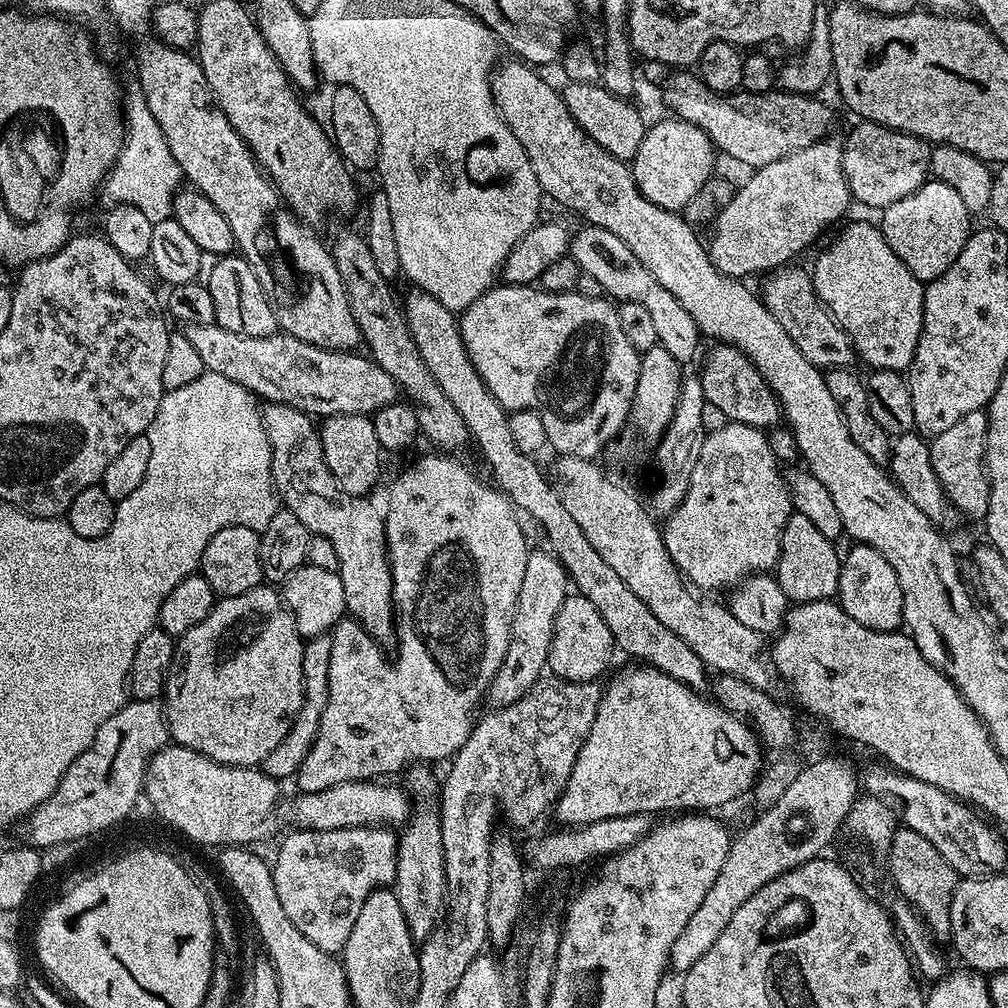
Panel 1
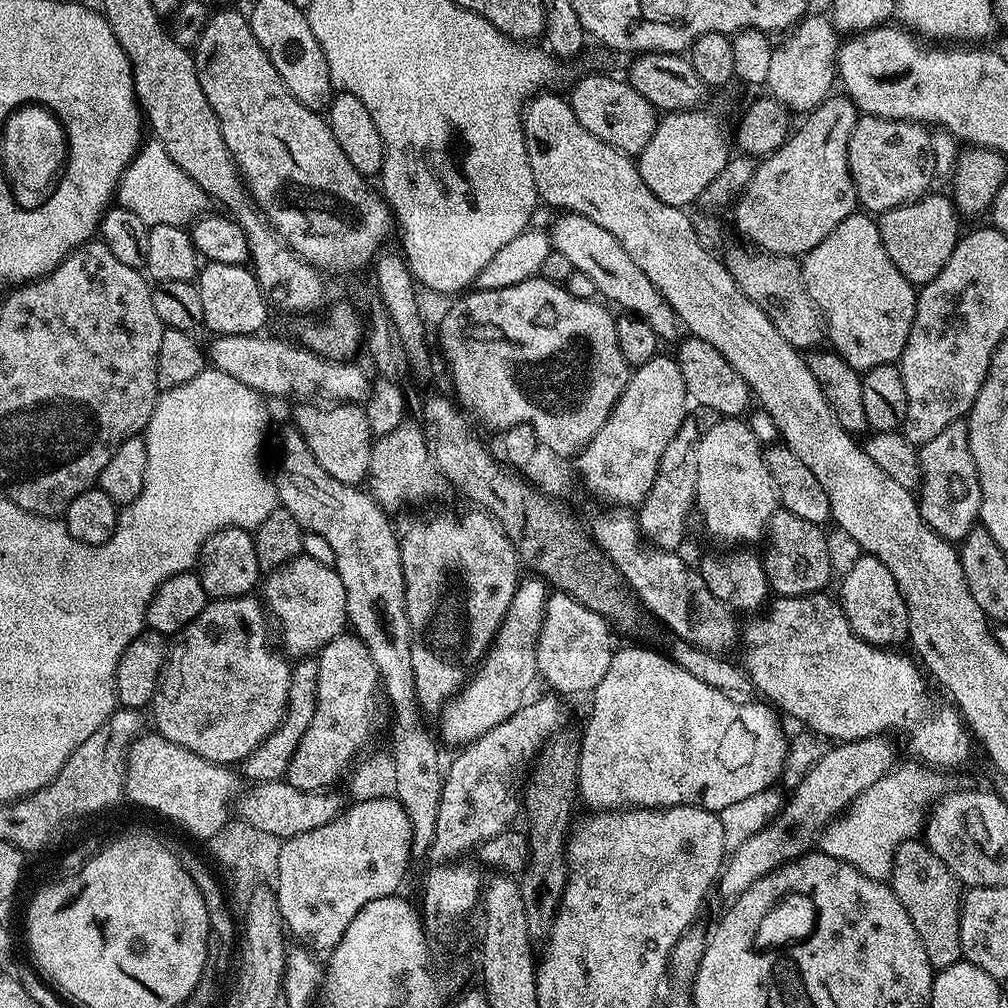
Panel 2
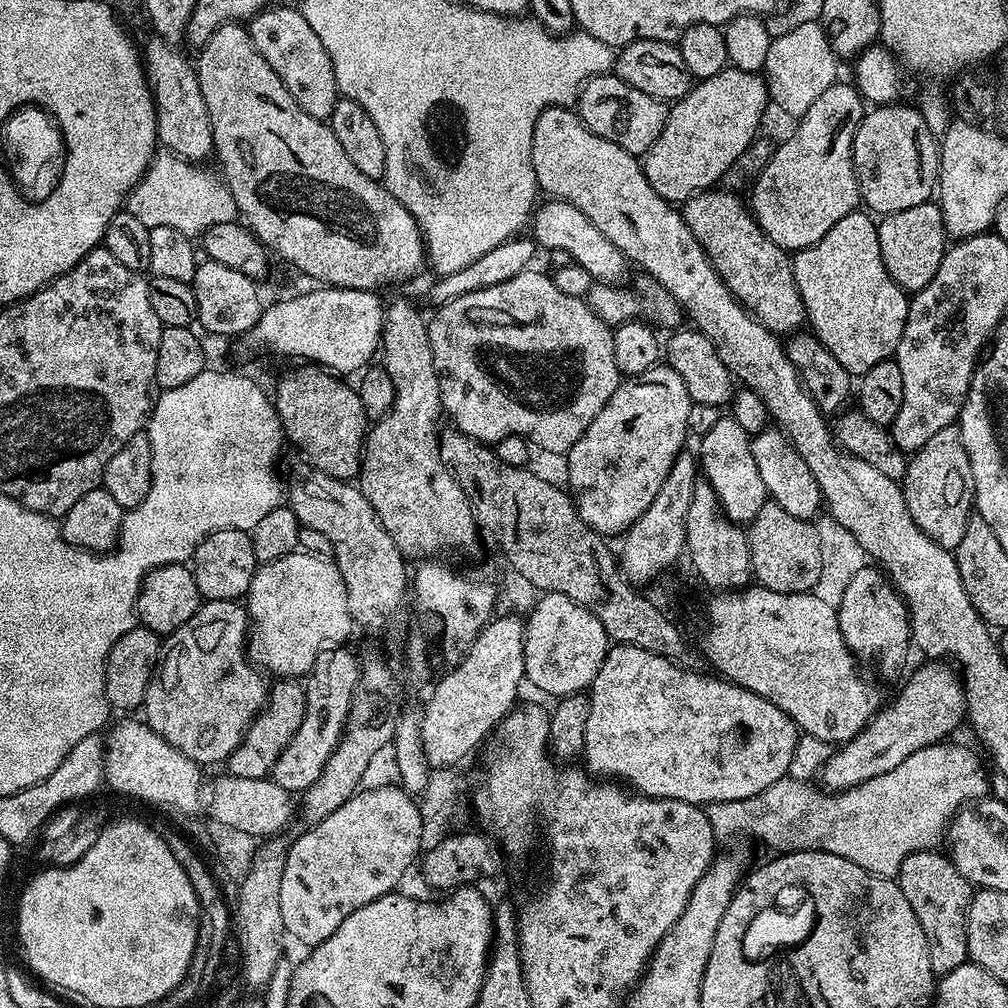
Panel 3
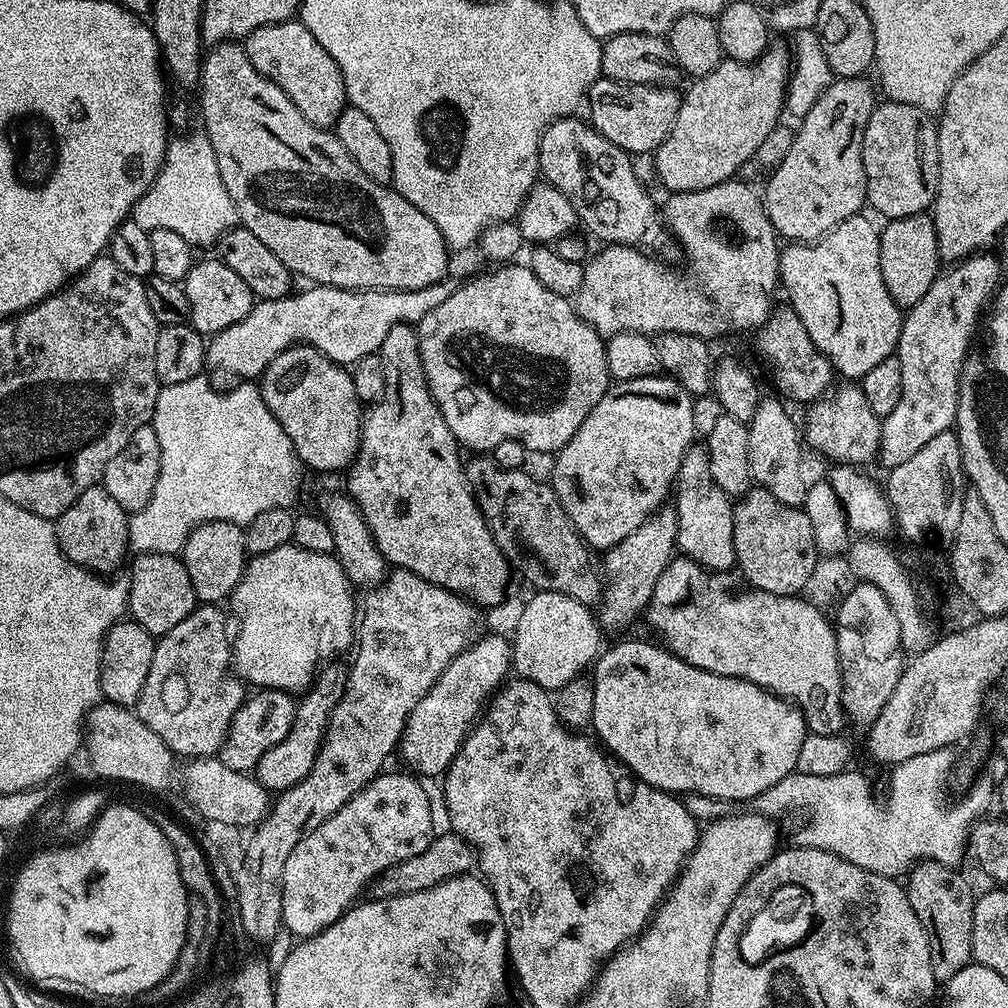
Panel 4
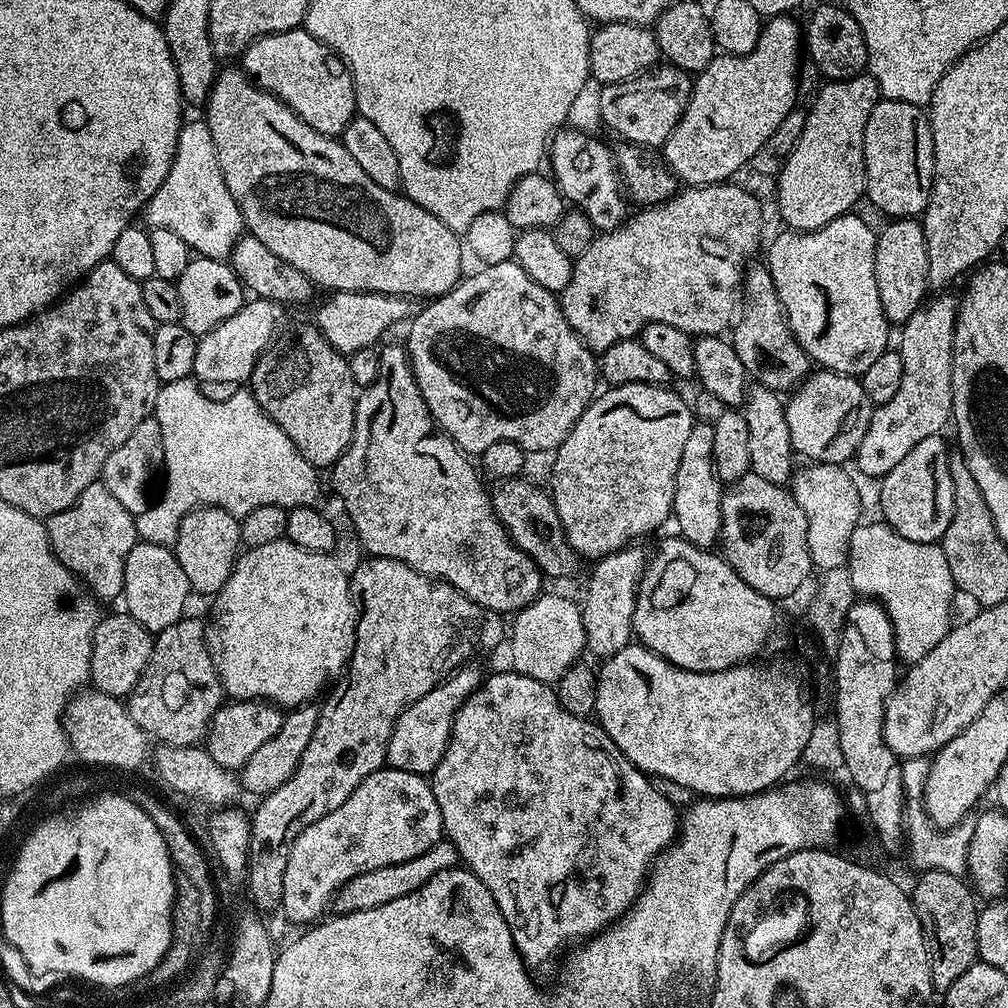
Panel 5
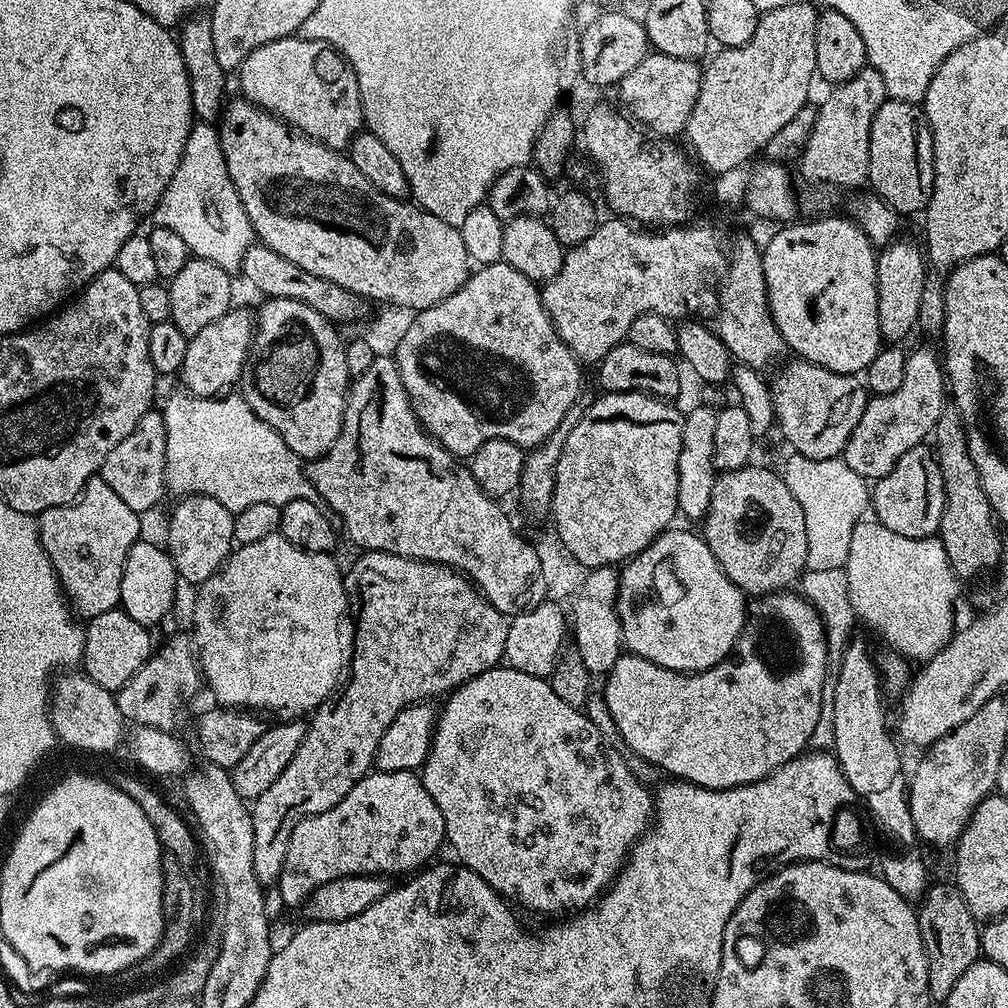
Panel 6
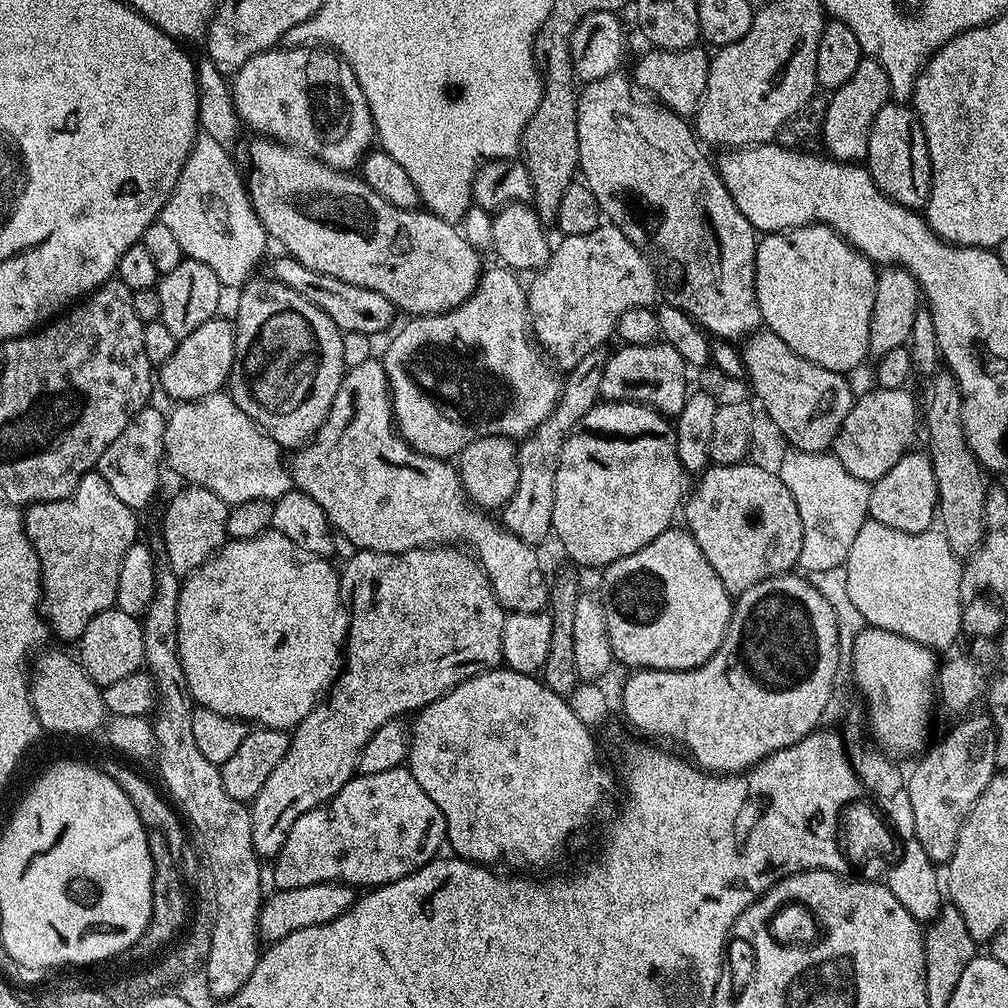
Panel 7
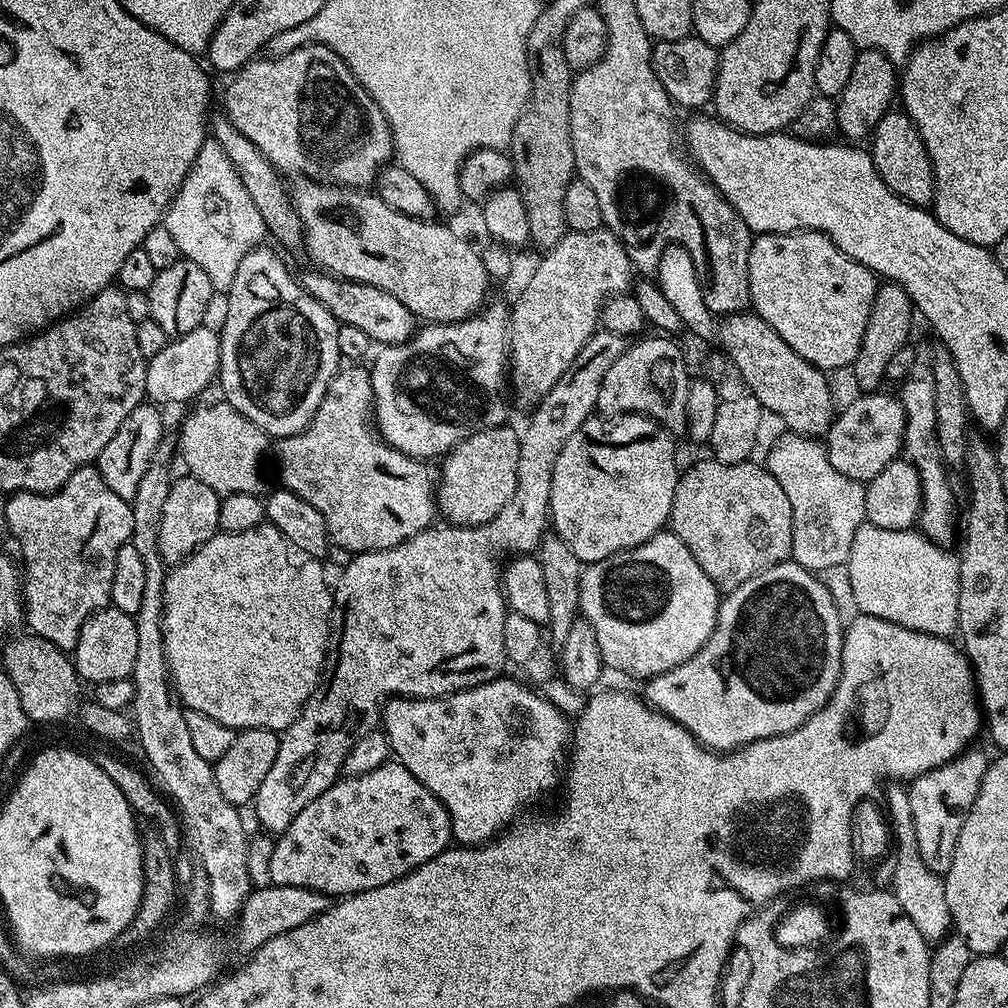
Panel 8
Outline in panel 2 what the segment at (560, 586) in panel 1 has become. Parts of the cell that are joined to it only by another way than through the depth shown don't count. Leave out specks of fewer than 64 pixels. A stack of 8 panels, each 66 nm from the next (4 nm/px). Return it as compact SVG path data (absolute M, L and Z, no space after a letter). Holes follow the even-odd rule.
M524 578L517 583L516 593L510 602L510 610L506 610L506 618L500 629L497 630L495 638L492 639L491 648L472 675L468 677L468 683L448 701L443 709L442 715L439 717L439 719L441 718L441 737L439 736L441 741L444 739L446 743L456 744L455 746L473 744L478 738L482 738L482 734L486 734L486 730L506 722L506 718L510 718L518 709L524 707L526 697L529 695L529 693L527 694L528 687L534 682L537 683L538 680L536 647L540 644L540 631L544 628L544 607L547 606L550 595L549 585L545 581L539 578L531 579Z

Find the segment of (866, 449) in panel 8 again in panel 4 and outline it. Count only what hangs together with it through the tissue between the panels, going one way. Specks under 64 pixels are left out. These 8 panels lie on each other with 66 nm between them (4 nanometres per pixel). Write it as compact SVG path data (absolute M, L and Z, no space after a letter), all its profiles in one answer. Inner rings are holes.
M977 254L967 256L964 260L955 261L945 267L936 281L922 294L922 298L913 308L907 309L900 326L900 337L896 343L895 355L902 366L902 398L898 398L898 406L894 406L880 422L880 454L879 463L885 464L885 469L891 470L902 466L912 455L918 454L930 438L949 431L955 425L958 410L958 390L964 359L968 349L973 347L972 335L977 335L978 325L982 320L982 310L989 307L990 301L996 294L996 289L1002 283L1000 277L1001 261L992 254Z

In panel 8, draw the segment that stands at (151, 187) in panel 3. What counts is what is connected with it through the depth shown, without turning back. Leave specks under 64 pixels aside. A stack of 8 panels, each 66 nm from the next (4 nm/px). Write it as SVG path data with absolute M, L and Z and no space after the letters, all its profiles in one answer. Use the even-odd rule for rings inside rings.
M211 138L205 139L198 150L198 158L194 158L178 194L164 215L164 226L173 235L174 242L178 243L181 255L206 271L213 291L218 294L227 293L239 263L249 250L261 247L266 240L266 229L262 214L258 214L258 206L254 206L254 201L250 199L250 193L234 169L234 162L226 158L226 150L222 150L220 143Z

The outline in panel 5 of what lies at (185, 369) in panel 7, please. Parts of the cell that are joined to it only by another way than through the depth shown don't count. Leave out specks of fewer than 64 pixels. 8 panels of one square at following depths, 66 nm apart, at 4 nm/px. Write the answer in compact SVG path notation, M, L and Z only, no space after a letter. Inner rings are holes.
M245 299L244 305L230 318L226 318L226 322L214 326L214 330L210 330L205 336L197 339L198 354L194 354L192 376L204 386L209 386L208 384L236 384L232 386L240 386L243 385L240 384L243 380L244 383L251 381L252 371L258 358L268 349L268 345L277 339L278 333L281 331L280 323L284 320L284 312L285 309L272 300Z

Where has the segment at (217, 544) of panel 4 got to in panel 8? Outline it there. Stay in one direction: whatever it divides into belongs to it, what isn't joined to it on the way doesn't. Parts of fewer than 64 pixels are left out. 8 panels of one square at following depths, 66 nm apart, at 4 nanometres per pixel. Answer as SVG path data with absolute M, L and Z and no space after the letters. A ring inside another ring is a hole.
M181 476L181 480L173 479L170 494L166 494L166 503L162 505L162 522L158 522L158 550L162 550L162 558L168 566L181 564L190 553L220 531L218 510L221 493L210 490L206 482L198 482L193 476Z

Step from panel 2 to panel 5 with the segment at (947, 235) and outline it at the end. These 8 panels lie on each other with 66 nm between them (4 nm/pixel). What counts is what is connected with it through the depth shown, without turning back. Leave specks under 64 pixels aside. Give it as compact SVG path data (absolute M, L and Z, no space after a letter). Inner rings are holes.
M892 218L887 223L888 225L884 229L882 227L879 229L876 237L876 249L874 250L874 282L878 282L878 298L882 298L882 310L886 314L889 325L902 326L919 310L920 305L925 303L926 297L930 292L928 286L928 259L926 258L926 234L924 233L923 223L916 218Z

